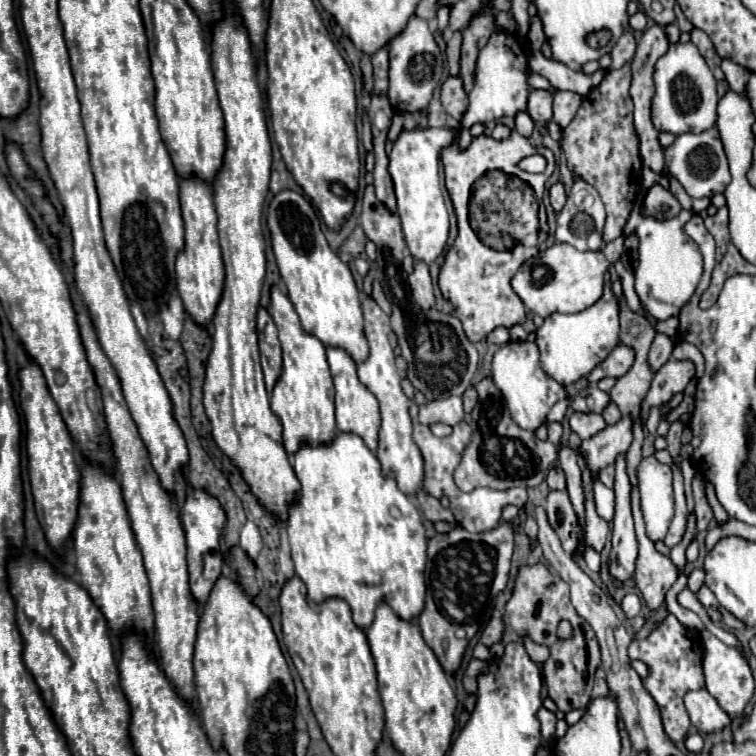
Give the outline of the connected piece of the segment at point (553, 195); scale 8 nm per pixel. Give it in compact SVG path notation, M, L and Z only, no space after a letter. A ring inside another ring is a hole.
M560 183L552 185L552 187L550 187L550 205L552 205L554 213L558 213L558 211L564 207L564 203L566 203L566 193L564 193L564 187L562 187Z

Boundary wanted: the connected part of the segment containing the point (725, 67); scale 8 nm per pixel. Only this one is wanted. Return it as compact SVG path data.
M724 59L724 61L722 61L722 71L724 71L726 81L728 81L728 85L730 85L732 91L744 91L746 81L748 81L748 77L750 77L750 73L748 73L744 67L736 65L736 63L730 61L730 59Z

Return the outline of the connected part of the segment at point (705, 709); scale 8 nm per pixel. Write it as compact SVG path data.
M706 689L686 693L684 703L692 725L700 733L720 731L724 725L730 725L732 722L732 717L718 705L718 701Z

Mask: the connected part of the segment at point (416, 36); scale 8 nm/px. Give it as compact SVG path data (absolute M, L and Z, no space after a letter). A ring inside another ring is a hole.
M412 17L402 33L390 41L390 87L388 99L398 113L414 113L428 107L434 87L442 77L440 49L428 31L428 25L420 17Z

